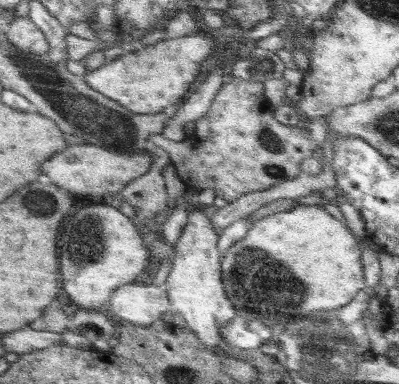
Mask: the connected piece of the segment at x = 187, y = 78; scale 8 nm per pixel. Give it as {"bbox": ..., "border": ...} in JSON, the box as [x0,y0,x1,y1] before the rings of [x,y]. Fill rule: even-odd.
{"bbox":[84,33,217,114],"border":[[[199,33],[183,38],[163,40],[147,47],[139,47],[133,52],[126,52],[109,64],[104,64],[97,69],[88,71],[84,81],[97,93],[121,104],[124,108],[136,114],[156,114],[167,110],[169,106],[179,105],[183,102],[184,94],[189,91],[189,85],[194,82],[199,74],[201,64],[215,52],[217,40],[207,38]]]}

